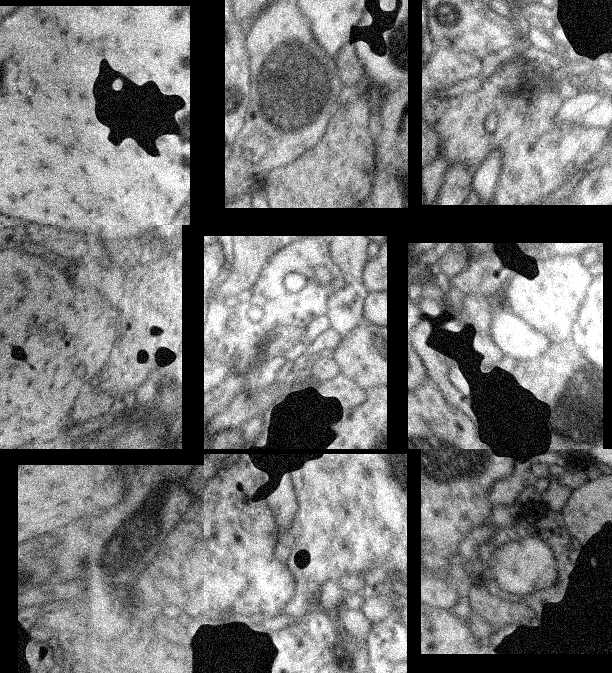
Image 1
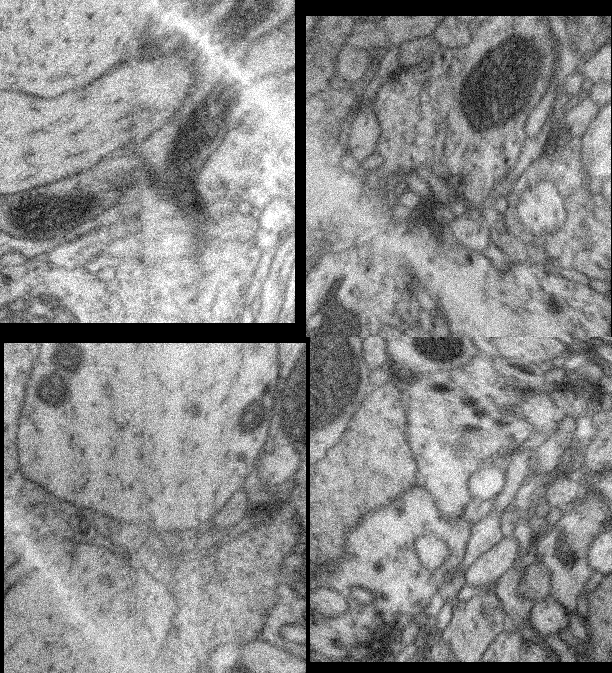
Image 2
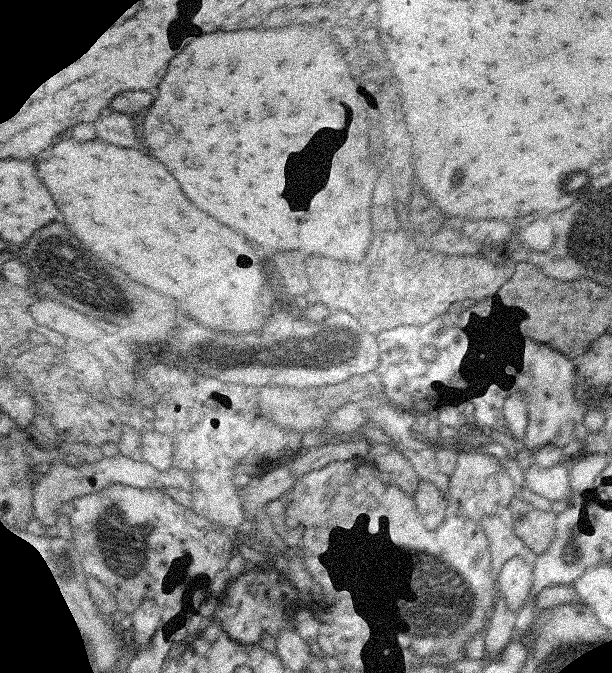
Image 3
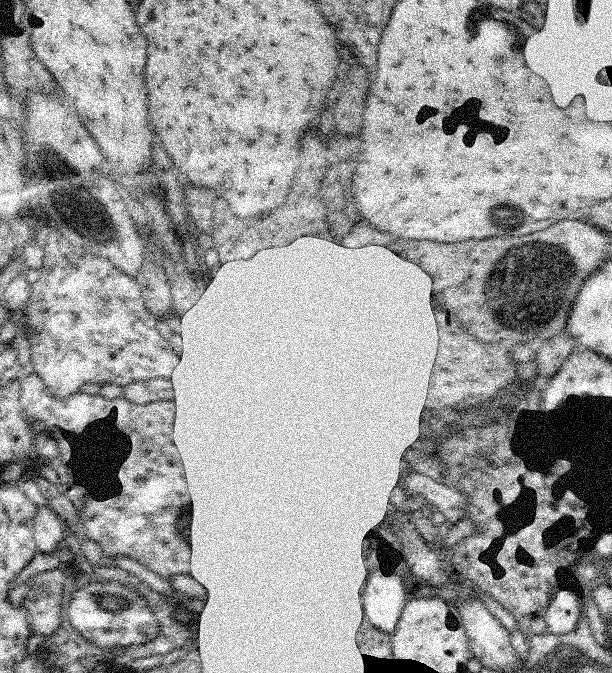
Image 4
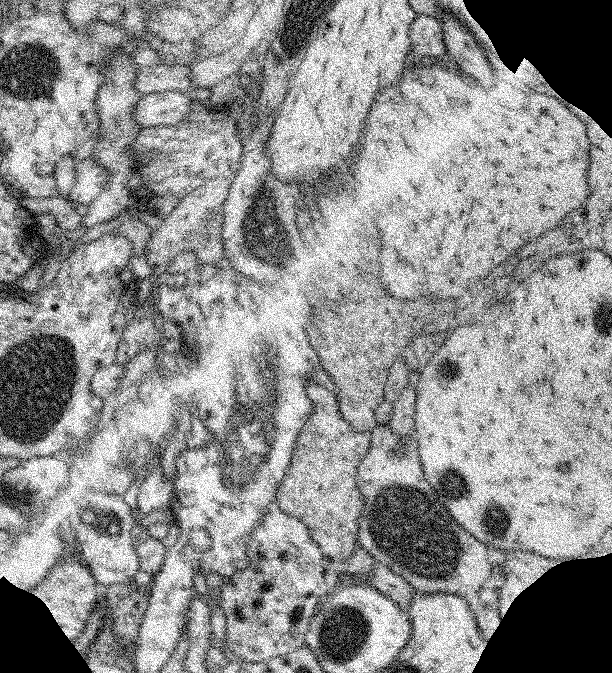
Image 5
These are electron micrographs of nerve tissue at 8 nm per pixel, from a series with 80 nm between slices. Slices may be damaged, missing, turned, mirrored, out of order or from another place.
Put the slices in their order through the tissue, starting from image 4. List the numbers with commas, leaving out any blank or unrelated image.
4, 1, 2, 3, 5

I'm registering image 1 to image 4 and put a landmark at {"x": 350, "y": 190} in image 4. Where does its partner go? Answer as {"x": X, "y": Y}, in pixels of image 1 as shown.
{"x": 121, "y": 246}

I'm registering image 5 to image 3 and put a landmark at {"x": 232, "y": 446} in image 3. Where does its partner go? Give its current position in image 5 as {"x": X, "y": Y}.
{"x": 174, "y": 166}

